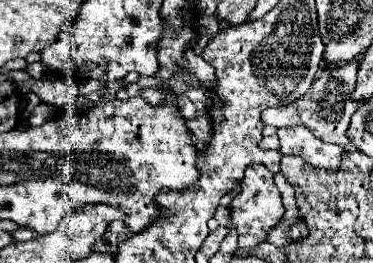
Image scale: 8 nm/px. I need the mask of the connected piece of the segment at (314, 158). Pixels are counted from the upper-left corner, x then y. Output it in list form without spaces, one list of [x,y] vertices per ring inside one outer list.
[[[283,127],[277,131],[283,155],[299,155],[305,163],[311,163],[321,169],[337,171],[341,165],[341,153],[345,151],[341,145],[323,143],[307,127]]]

